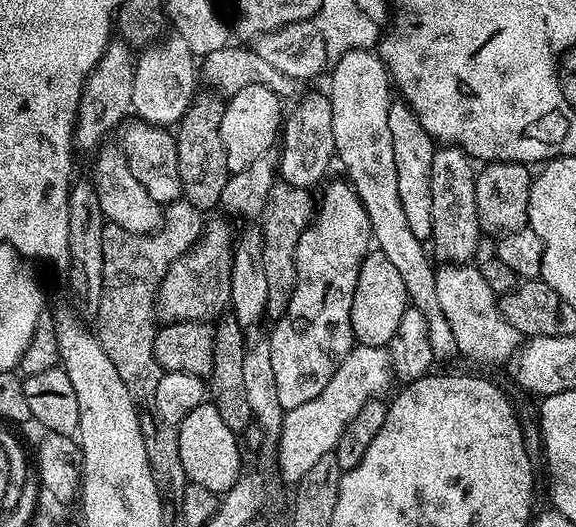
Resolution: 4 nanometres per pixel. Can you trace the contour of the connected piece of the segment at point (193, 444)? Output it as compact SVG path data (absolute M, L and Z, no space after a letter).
M203 403L194 407L184 415L184 419L177 425L178 442L180 443L180 463L184 463L186 480L191 485L208 487L208 491L223 494L230 490L243 476L242 455L239 434L233 433L220 419L220 411L212 403Z

